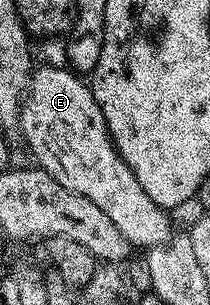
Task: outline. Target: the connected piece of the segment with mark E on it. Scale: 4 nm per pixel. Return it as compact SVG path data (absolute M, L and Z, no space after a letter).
M42 65L33 72L32 86L22 101L20 135L26 138L39 168L60 181L64 189L88 197L124 233L131 248L149 249L170 242L170 219L140 189L140 181L115 149L104 113L90 92L90 83L66 67Z

